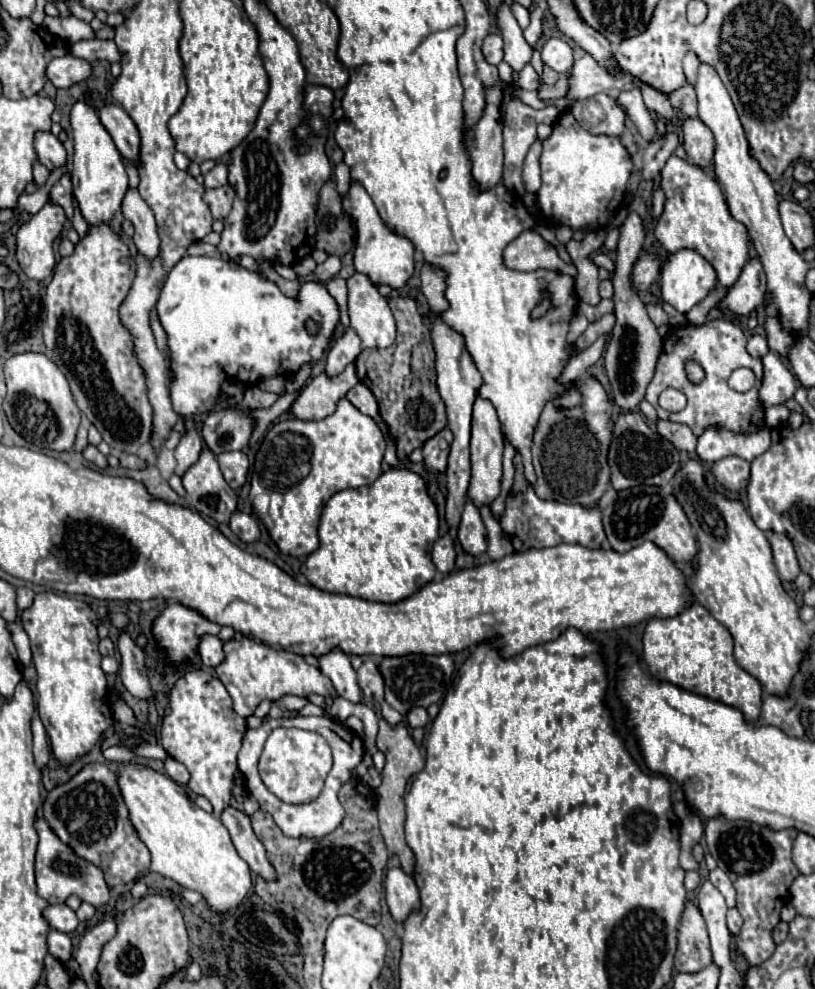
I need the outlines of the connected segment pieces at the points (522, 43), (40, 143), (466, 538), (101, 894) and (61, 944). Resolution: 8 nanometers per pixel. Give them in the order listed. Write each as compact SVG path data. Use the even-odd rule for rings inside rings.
M501 2L495 16L497 16L497 26L501 28L501 36L503 36L503 60L513 68L513 84L517 84L517 72L531 60L533 48L523 38L523 32L505 2Z
M35 132L35 152L39 162L49 170L63 166L67 158L61 140L53 132Z
M473 502L465 504L459 526L459 542L473 556L481 556L487 550L487 530Z
M45 818L35 820L35 830L39 834L39 844L37 844L37 854L35 854L35 880L37 880L37 894L45 898L49 904L63 904L69 896L77 896L83 902L93 904L95 908L107 904L109 898L109 888L103 880L103 870L93 866L91 862L79 858L67 844L63 844Z
M51 930L47 936L47 946L49 946L49 954L61 962L67 962L71 958L71 938L67 934Z

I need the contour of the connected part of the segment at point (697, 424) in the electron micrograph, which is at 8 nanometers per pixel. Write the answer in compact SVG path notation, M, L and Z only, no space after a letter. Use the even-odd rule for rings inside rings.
M715 318L711 322L705 322L703 326L695 326L695 324L671 326L667 336L663 338L663 352L657 362L655 378L651 380L647 388L647 400L655 406L659 418L687 424L695 436L701 436L705 428L729 428L731 432L737 432L737 434L751 434L751 432L765 428L765 410L757 394L761 386L761 378L763 378L763 364L759 358L749 356L749 352L745 350L745 342L747 338L741 326L725 318ZM687 360L697 362L705 370L705 378L701 382L693 384L687 378L687 372L685 372ZM739 366L751 368L757 376L755 386L745 394L735 392L727 384L731 372ZM665 388L675 388L687 396L687 406L681 412L667 412L657 404L657 396Z

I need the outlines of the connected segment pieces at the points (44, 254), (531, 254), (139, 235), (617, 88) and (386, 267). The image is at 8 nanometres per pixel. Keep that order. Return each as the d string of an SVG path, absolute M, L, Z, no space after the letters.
M47 200L47 204L33 214L29 222L19 226L15 256L29 278L47 280L53 274L53 242L61 234L65 220L63 208Z
M533 230L523 232L521 236L517 236L503 252L503 264L511 270L519 270L519 272L533 272L539 268L547 268L547 270L557 270L561 274L569 274L569 276L577 276L577 268L565 264L557 250L547 250L549 244Z
M129 188L125 192L121 212L123 212L125 220L133 222L133 226L135 226L133 242L135 242L137 250L141 254L145 254L147 258L155 258L159 254L157 224L155 224L151 208L145 204L145 200L141 200L141 196L135 188Z
M589 54L575 60L571 72L569 72L569 90L565 94L567 100L585 100L595 96L597 92L605 92L611 98L617 98L621 90L633 88L633 76L621 74L611 76L605 68L601 68Z
M353 182L349 188L349 196L343 198L343 208L351 214L355 228L357 228L357 242L355 242L355 270L367 274L373 284L389 284L391 288L401 288L413 276L413 244L409 238L395 234L387 228L381 220L371 196L359 182Z

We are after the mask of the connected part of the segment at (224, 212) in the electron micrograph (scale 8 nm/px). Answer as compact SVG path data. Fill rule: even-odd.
M227 184L227 186L221 186L221 188L207 190L203 198L209 204L213 218L215 220L225 220L229 216L229 212L231 212L231 204L233 204L233 198L235 198L235 190Z

